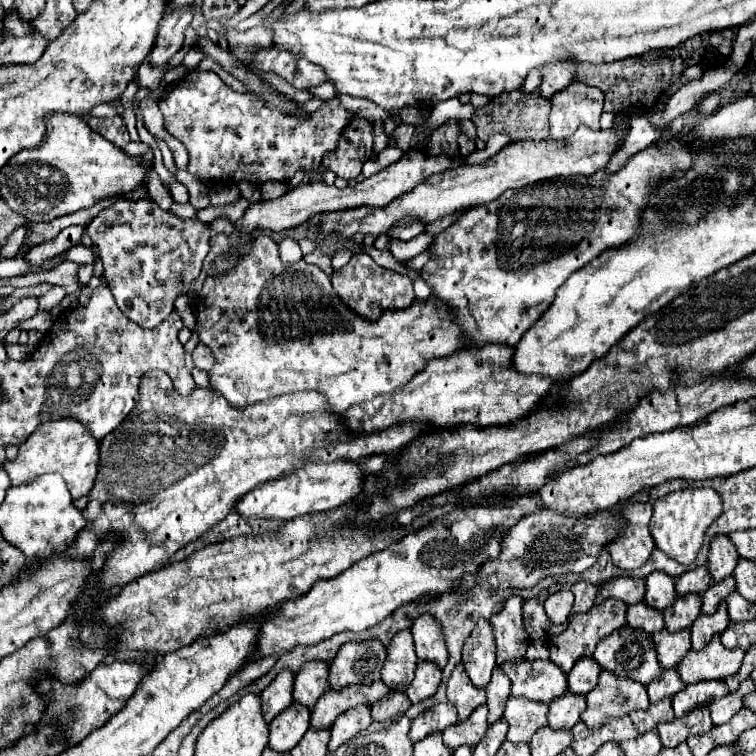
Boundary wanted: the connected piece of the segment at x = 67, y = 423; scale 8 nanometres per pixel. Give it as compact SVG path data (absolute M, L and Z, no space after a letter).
M61 418L55 422L41 424L23 444L19 444L17 458L5 460L1 468L5 468L13 484L27 482L47 472L57 472L67 482L73 500L77 500L79 496L85 496L91 490L91 484L95 482L95 472L99 462L97 458L99 458L99 442L93 436L87 436L87 428L83 428L73 418Z

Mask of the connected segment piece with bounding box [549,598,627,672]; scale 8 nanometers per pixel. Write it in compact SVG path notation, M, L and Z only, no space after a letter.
M607 598L603 600L599 606L593 606L589 612L585 614L573 614L571 616L571 622L567 626L565 632L561 632L559 636L551 638L551 644L549 644L549 650L551 650L551 660L561 666L561 670L569 672L575 664L575 660L583 658L583 656L593 656L593 650L597 646L599 640L607 638L609 634L613 634L617 628L625 626L625 614L627 614L627 606L621 602L621 600L615 600L615 598Z

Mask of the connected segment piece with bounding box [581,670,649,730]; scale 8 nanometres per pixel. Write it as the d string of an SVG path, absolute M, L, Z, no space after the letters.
M607 670L601 672L599 684L585 696L587 710L581 720L591 730L599 730L609 718L623 718L635 710L649 710L649 698L645 686L619 678Z

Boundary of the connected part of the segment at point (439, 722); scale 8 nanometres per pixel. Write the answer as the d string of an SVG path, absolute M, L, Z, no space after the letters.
M441 702L427 710L423 716L415 718L409 730L409 740L415 744L435 732L443 732L443 728L457 722L457 712L451 702Z

